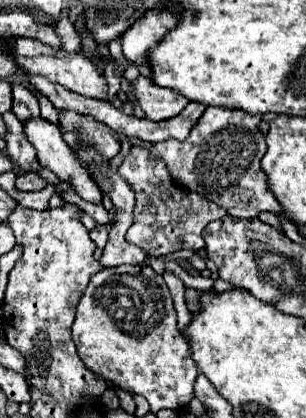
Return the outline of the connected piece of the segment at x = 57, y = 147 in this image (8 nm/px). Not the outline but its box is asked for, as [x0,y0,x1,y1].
[24,117,102,203]

